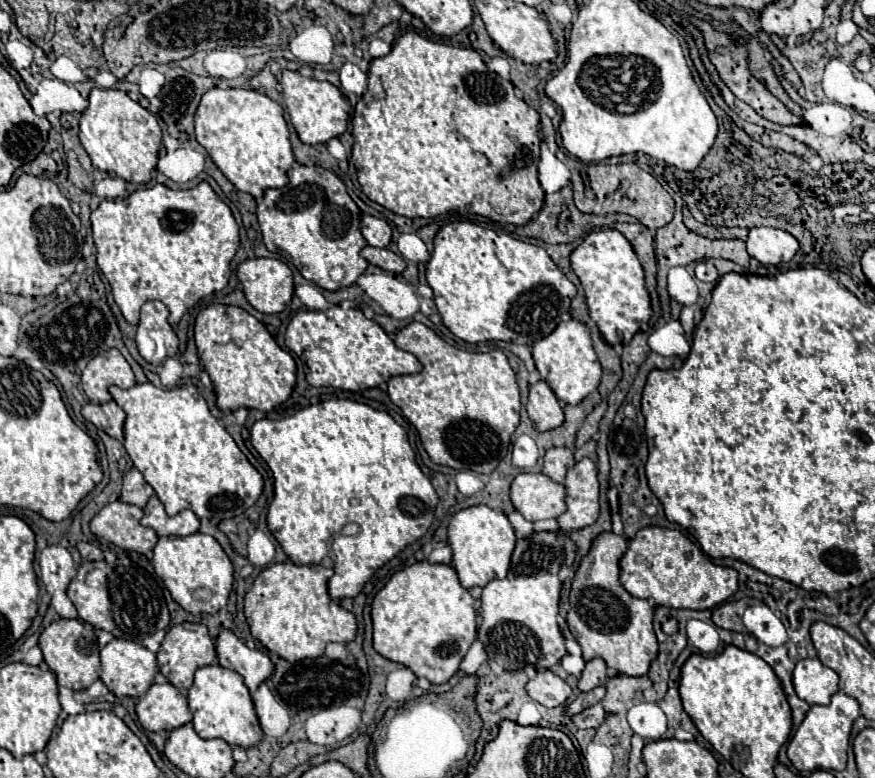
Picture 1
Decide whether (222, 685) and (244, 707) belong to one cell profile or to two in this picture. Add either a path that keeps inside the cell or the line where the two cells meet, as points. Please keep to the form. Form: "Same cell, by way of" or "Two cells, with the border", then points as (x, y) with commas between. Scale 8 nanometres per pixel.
Same cell, by way of (230, 693)

